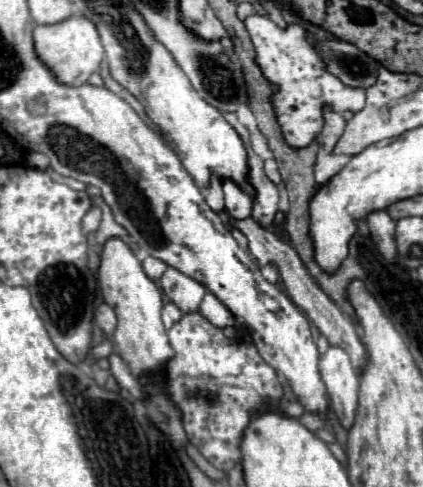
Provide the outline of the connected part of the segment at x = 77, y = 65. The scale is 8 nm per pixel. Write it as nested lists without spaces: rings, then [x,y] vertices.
[[[70,16],[58,24],[36,24],[34,26],[34,42],[38,58],[56,74],[56,78],[70,86],[84,84],[90,74],[100,70],[100,64],[104,60],[104,50],[100,42],[98,28],[94,22],[86,16]]]

